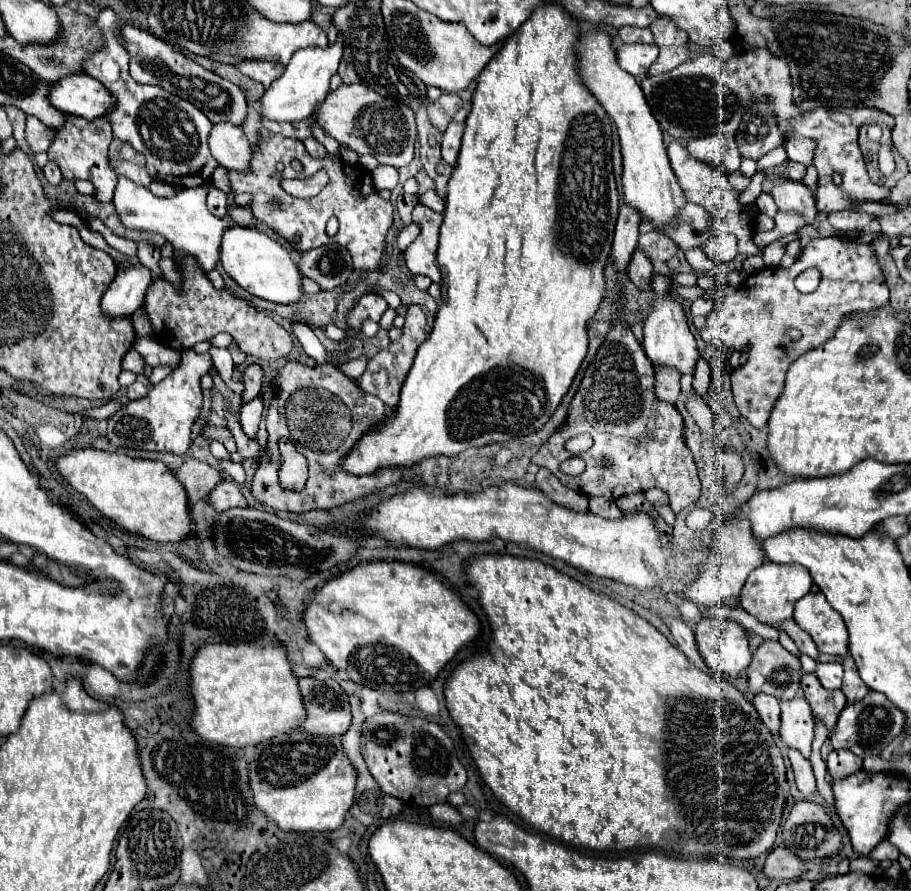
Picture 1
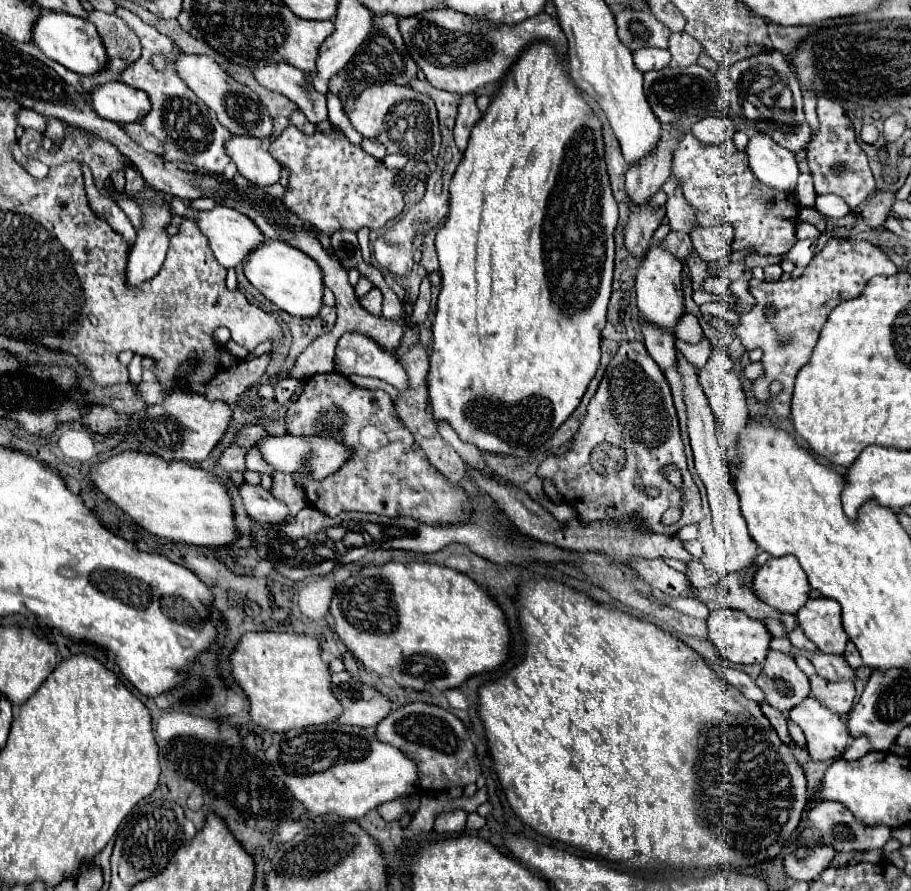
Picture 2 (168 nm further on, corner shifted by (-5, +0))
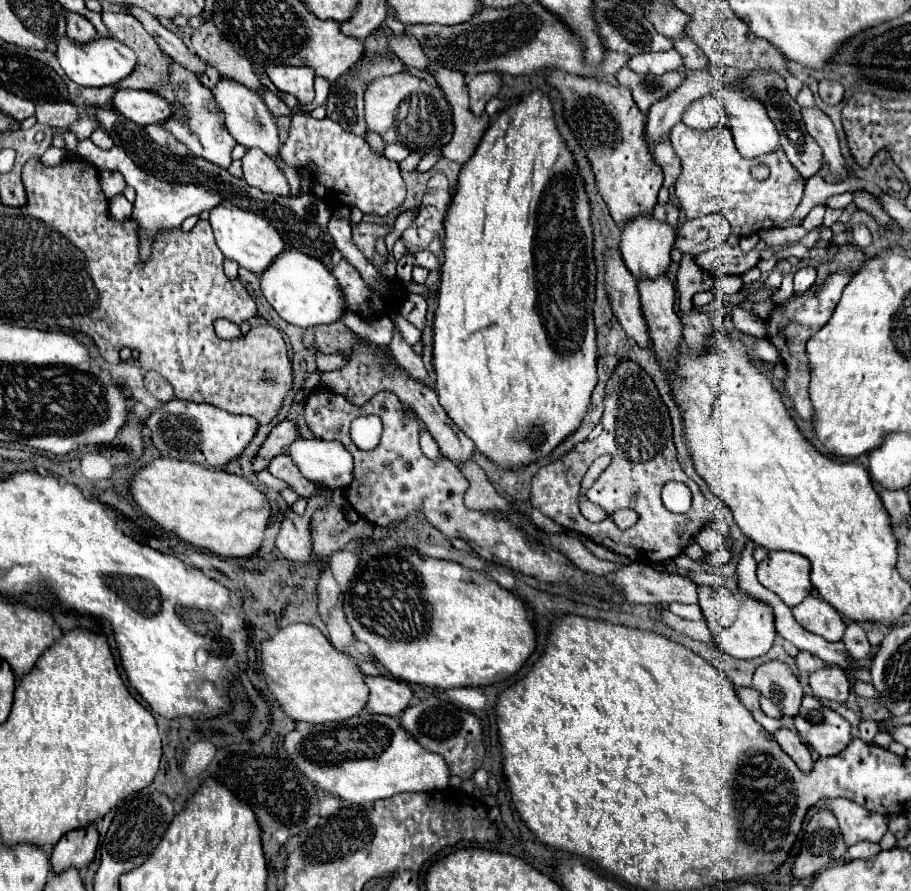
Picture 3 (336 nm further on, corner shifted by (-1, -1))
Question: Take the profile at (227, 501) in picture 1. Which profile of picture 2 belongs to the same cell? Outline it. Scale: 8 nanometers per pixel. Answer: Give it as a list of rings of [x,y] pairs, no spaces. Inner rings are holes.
[[[242,483],[238,487],[238,495],[246,507],[246,513],[260,523],[282,523],[292,519],[288,509],[260,485]]]

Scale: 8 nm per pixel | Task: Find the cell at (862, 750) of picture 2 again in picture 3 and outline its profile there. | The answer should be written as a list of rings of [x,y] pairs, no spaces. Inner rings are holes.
[[[862,722],[860,728],[858,728],[858,736],[862,742],[866,744],[872,744],[872,738],[876,736],[878,728],[876,728],[876,722]]]

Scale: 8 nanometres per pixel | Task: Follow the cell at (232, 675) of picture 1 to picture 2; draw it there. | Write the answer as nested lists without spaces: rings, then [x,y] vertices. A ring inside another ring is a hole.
[[[246,633],[230,653],[234,683],[250,701],[250,721],[270,733],[322,725],[340,715],[340,703],[330,689],[328,665],[320,659],[316,637],[296,633]]]

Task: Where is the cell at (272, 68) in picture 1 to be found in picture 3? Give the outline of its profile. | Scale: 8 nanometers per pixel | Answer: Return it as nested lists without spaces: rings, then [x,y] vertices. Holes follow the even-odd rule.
[[[268,66],[266,74],[278,90],[296,96],[298,102],[314,100],[314,70],[310,66]]]

